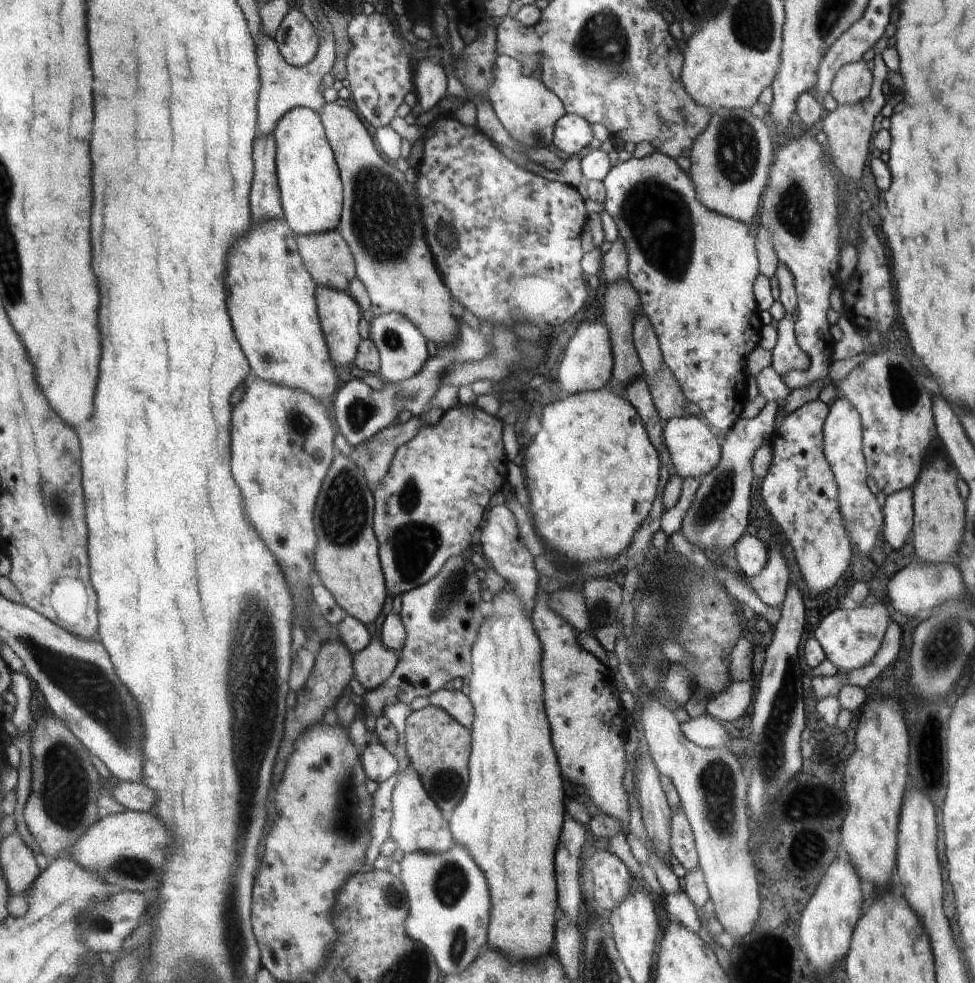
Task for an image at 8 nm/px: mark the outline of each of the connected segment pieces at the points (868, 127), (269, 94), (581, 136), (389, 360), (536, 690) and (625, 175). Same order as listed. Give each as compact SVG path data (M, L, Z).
M876 55L873 72L873 84L870 89L870 94L858 102L858 104L838 104L838 106L823 117L823 131L828 138L828 148L830 148L830 156L834 158L834 164L838 166L838 172L842 172L842 178L845 181L846 177L850 177L853 182L854 178L860 180L862 170L866 166L868 160L868 151L872 148L872 138L874 131L872 130L874 118L881 113L884 102L887 102L887 76L889 73L888 67L882 59L882 55Z
M316 6L316 12L320 14L320 20L328 30L328 36L326 36L324 42L318 40L320 46L318 46L317 58L308 66L302 68L290 66L280 54L276 41L268 35L264 34L258 43L258 64L260 65L262 80L261 99L258 100L258 136L273 134L276 123L292 108L308 107L313 109L314 112L320 112L320 107L326 106L320 86L322 86L324 74L330 72L332 66L334 66L333 26L322 13L320 6Z
M566 113L554 128L553 144L558 151L574 156L594 139L592 124L578 114Z
M388 312L388 314L380 314L380 316L370 315L370 338L376 345L379 352L380 360L380 376L385 382L395 383L402 382L402 380L408 380L412 376L418 376L418 372L422 372L422 368L428 364L428 350L426 350L426 340L424 336L420 334L420 331L410 320L408 320L403 314L398 312Z
M507 584L505 590L498 595L494 595L493 600L488 604L488 616L481 625L481 630L477 633L477 641L472 649L472 666L469 681L469 700L473 704L473 712L476 718L472 725L472 755L469 757L469 784L470 792L465 792L465 797L454 808L454 812L449 817L450 829L456 845L470 850L472 858L480 862L484 868L484 874L490 884L490 896L492 896L492 908L494 908L494 924L490 924L490 944L498 946L506 954L522 954L522 952L546 952L550 950L552 942L555 942L554 922L556 922L556 882L554 882L554 856L558 847L558 838L562 829L562 818L564 818L564 782L560 778L560 768L556 762L556 754L552 750L552 740L550 740L550 726L544 714L544 700L542 700L542 641L532 618L532 612L526 607L520 597L513 593L511 586Z
M656 150L641 159L631 156L625 162L617 163L606 175L603 183L606 191L605 209L616 222L618 232L628 246L629 275L627 280L638 291L643 314L648 316L658 337L663 362L670 368L674 380L677 380L681 385L686 400L694 402L702 410L701 415L706 418L706 424L710 424L710 428L714 428L714 432L718 432L718 437L726 439L748 402L748 394L746 394L749 374L747 358L761 340L760 332L762 332L763 322L760 322L760 312L756 306L757 300L754 300L754 296L752 296L752 284L758 276L758 260L756 260L756 252L754 252L754 230L752 230L754 226L746 224L742 220L730 220L716 212L708 212L709 209L697 198L696 188L690 174L680 168L676 159Z

